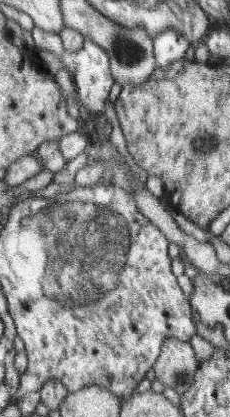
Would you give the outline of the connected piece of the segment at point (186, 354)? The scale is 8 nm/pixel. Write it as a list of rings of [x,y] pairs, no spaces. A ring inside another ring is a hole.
[[[167,338],[153,366],[157,380],[179,395],[189,391],[198,372],[195,353],[189,341]]]

